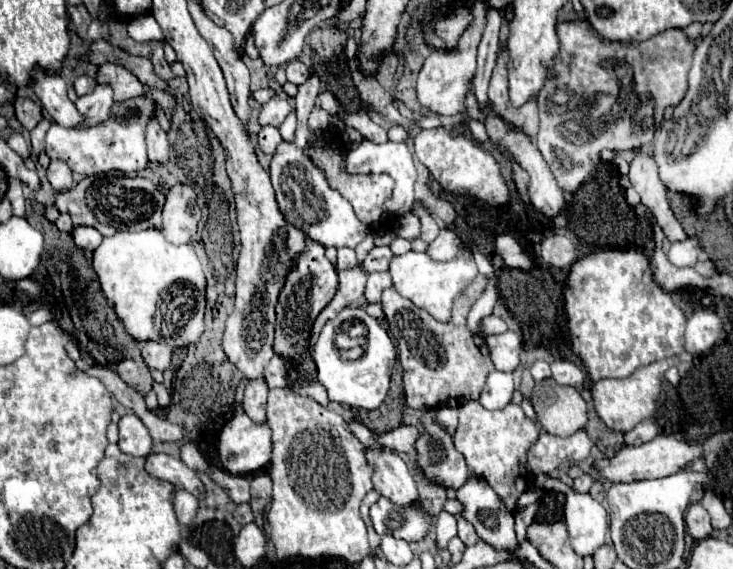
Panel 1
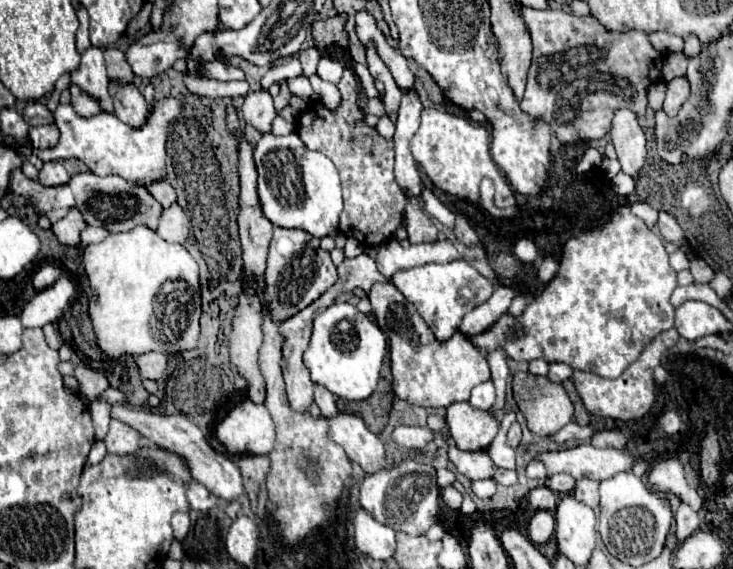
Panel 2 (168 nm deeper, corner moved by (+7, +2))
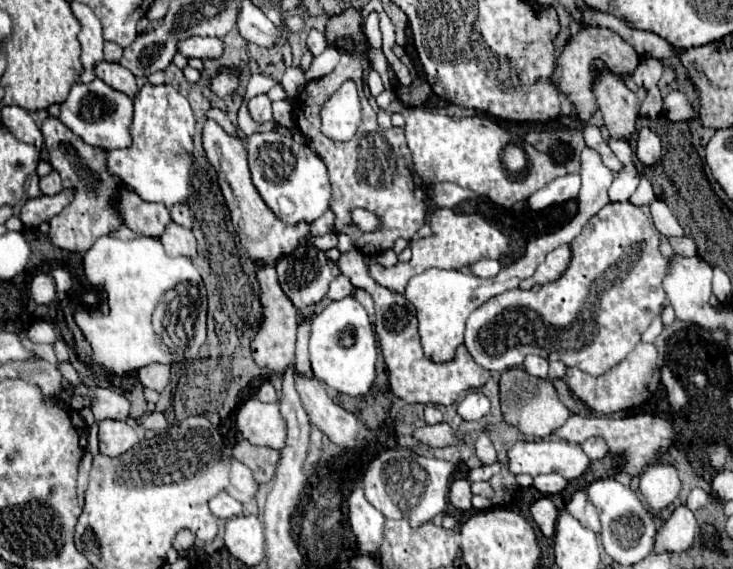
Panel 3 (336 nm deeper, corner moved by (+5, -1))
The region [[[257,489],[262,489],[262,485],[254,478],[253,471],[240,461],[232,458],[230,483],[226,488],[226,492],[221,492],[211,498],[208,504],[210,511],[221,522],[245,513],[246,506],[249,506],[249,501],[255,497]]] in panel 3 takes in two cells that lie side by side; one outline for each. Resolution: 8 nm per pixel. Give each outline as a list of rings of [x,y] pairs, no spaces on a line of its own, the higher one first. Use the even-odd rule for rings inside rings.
[[[231,459],[230,483],[226,488],[227,494],[240,501],[241,504],[249,506],[248,503],[255,497],[257,489],[262,489],[262,485],[253,476],[253,471],[240,461]]]
[[[221,492],[209,501],[210,511],[220,519],[221,522],[229,520],[233,516],[245,513],[246,506],[231,497],[227,492]]]

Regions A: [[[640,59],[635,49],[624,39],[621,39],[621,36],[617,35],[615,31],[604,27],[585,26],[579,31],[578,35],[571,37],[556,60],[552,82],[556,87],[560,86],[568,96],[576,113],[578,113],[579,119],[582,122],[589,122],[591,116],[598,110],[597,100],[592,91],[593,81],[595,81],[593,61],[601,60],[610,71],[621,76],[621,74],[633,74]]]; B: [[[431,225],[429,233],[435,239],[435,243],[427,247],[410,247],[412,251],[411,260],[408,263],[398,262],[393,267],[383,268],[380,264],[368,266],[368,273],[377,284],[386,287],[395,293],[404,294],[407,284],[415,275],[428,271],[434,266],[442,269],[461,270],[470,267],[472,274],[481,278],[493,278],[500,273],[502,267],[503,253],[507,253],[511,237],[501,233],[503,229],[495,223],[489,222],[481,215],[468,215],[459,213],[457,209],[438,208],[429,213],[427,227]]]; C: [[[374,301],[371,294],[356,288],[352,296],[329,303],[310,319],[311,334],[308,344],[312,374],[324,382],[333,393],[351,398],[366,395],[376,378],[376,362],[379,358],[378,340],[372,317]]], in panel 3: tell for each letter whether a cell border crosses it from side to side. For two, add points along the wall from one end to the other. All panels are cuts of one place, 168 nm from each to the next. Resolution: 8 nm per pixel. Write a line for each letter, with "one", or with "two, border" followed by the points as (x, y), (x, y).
A: one
B: two, border (500, 260), (485, 258), (473, 262), (469, 266)
C: two, border (353, 294), (354, 298), (371, 317)

